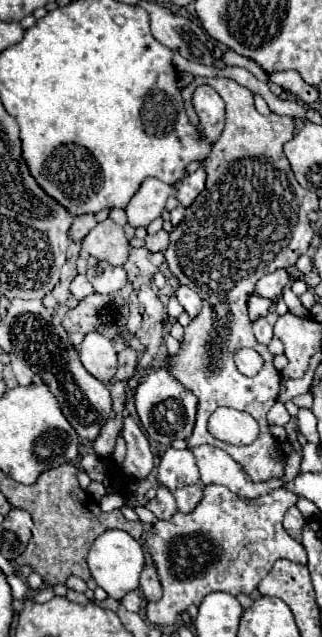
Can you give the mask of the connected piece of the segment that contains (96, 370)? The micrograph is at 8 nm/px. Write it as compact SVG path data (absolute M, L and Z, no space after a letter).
M89 332L79 348L79 358L85 370L101 382L109 382L117 372L117 354L109 338L99 332Z

